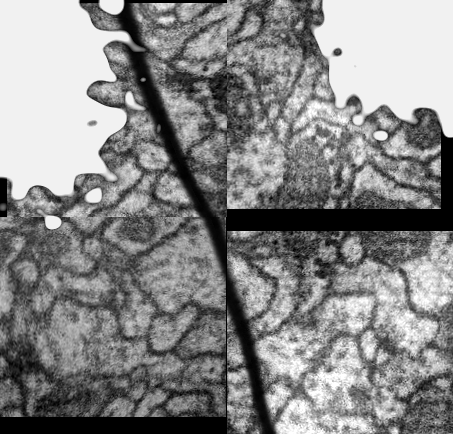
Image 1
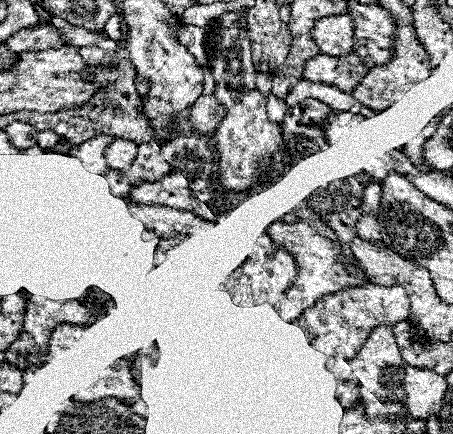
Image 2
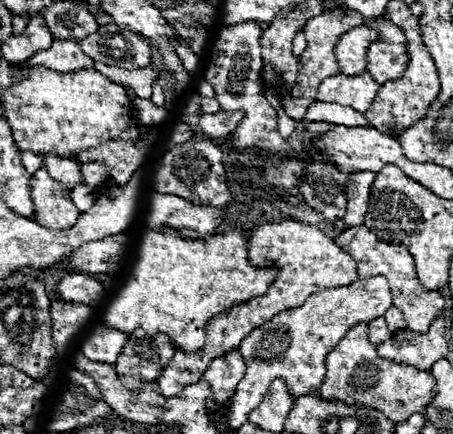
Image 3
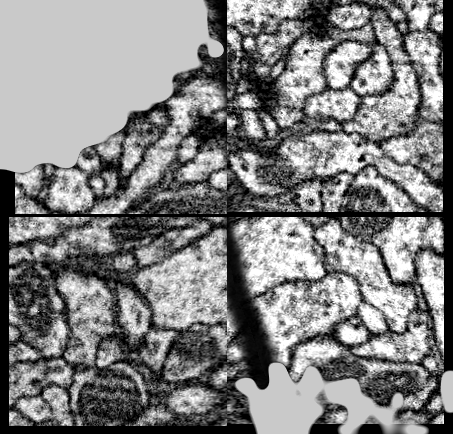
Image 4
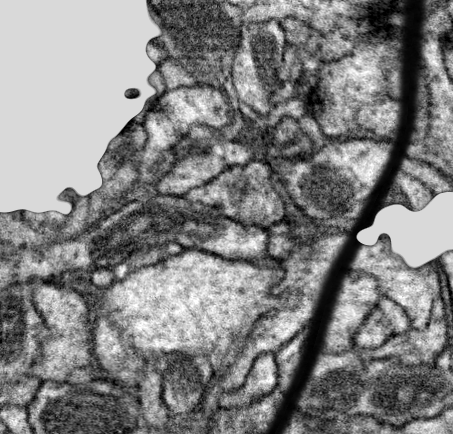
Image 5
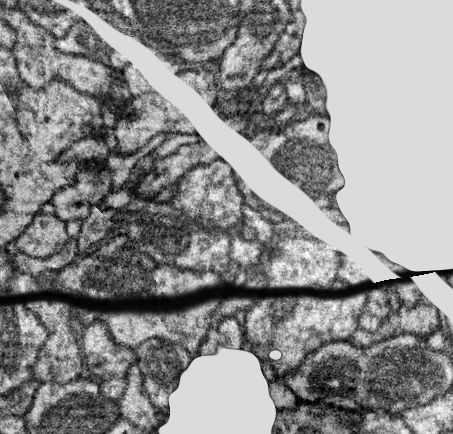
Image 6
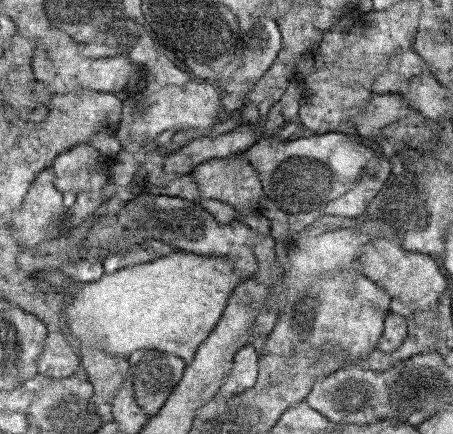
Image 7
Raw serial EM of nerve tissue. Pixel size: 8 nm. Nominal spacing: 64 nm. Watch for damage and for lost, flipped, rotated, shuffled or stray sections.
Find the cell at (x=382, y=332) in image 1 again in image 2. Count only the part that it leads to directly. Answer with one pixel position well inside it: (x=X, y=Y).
(x=439, y=320)

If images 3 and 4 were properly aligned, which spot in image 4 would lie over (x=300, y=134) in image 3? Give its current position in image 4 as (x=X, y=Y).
(x=289, y=138)

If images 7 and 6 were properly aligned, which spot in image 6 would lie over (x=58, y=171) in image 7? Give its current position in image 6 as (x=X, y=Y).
(x=62, y=203)

